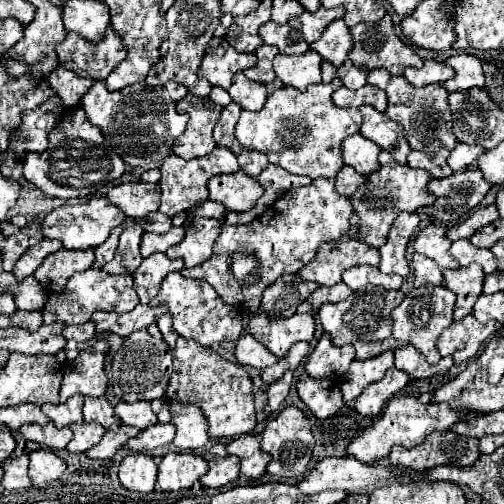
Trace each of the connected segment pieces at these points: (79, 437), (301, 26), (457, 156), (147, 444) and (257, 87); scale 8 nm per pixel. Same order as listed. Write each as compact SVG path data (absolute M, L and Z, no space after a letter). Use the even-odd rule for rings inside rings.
M85 422L71 424L69 428L73 430L73 440L67 444L67 450L73 454L81 454L81 452L89 450L91 446L95 446L105 432L105 428L101 424L85 424Z
M319 8L317 12L303 12L299 16L291 16L289 24L291 28L297 28L303 34L307 44L313 44L321 38L327 24L331 24L335 18L343 18L343 14L343 8Z
M457 144L451 154L449 154L449 166L453 170L461 170L465 166L477 164L477 158L483 154L485 150L481 146L465 146L465 144Z
M153 424L151 428L139 432L139 436L131 438L127 442L127 448L133 452L147 452L165 444L171 444L175 438L175 426L173 424Z
M243 72L235 74L233 84L229 86L229 96L235 104L239 104L243 110L261 110L267 100L267 90L261 82L249 80Z

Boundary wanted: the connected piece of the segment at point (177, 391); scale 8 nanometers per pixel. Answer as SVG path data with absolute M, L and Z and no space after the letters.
M179 338L173 348L173 374L165 392L167 400L195 404L203 410L209 420L209 436L235 438L255 428L255 406L253 406L253 382L241 364L229 362L219 356L213 348L201 346L195 340Z

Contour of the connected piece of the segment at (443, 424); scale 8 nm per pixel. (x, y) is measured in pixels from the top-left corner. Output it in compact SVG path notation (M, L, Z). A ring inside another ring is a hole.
M413 396L409 398L395 398L391 400L381 418L371 424L369 428L365 428L355 440L349 442L347 446L347 454L357 458L363 464L373 464L375 460L381 460L389 454L391 446L403 446L403 448L413 448L417 444L423 442L425 436L429 436L435 430L449 430L451 424L459 422L463 416L463 412L453 412L449 408L449 404L433 404L433 402L421 402Z

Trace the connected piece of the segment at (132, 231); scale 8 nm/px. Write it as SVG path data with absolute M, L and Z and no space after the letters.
M131 224L131 228L125 228L119 238L119 248L115 252L115 258L103 266L109 274L133 274L141 264L139 254L139 242L141 242L143 230L137 224Z

